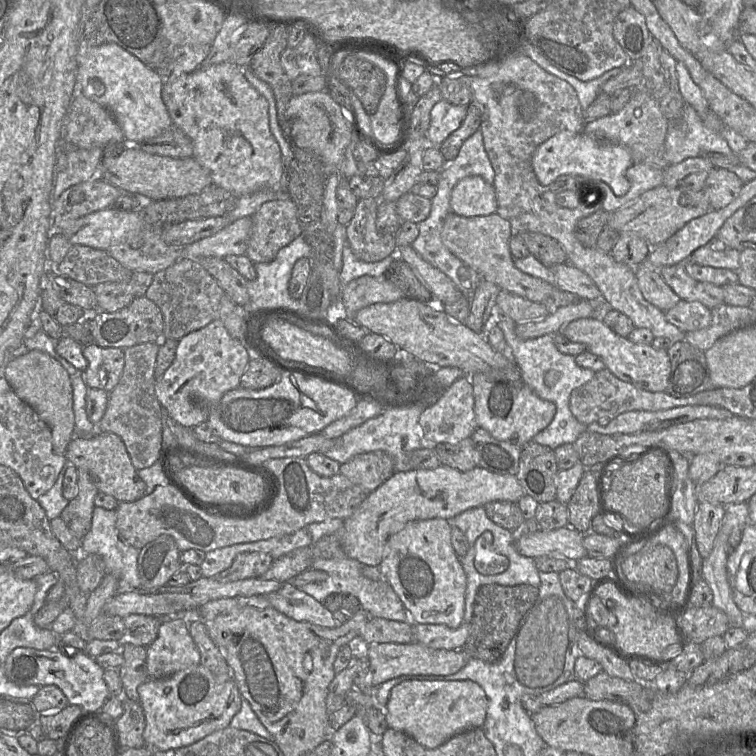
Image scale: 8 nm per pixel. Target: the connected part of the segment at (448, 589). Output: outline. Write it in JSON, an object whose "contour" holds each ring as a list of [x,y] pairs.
{"contour":[[[433,518],[406,524],[387,541],[378,567],[417,624],[443,624],[458,628],[464,623],[466,573],[452,542],[453,525],[449,520]]]}

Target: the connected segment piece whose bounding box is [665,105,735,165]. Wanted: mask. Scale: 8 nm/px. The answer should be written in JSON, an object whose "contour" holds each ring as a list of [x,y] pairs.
{"contour":[[[685,105],[682,116],[668,123],[665,140],[665,159],[669,165],[687,158],[719,153],[727,157],[735,155],[722,135],[721,129],[709,127],[697,111]]]}

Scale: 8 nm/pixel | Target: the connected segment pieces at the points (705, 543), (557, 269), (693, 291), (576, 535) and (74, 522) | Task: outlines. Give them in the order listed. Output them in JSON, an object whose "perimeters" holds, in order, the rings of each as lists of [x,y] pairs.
{"perimeters":[[[[700,502],[696,507],[691,530],[703,559],[707,558],[713,549],[724,515],[725,506],[721,504]]],[[[558,264],[550,270],[555,276],[556,286],[561,291],[576,294],[583,300],[602,298],[600,290],[593,280],[571,264]]],[[[681,263],[661,267],[659,274],[683,300],[701,302],[709,309],[725,303],[722,287],[691,278]]],[[[570,526],[550,531],[540,529],[533,534],[516,536],[516,548],[526,557],[553,556],[577,561],[588,556],[583,538],[583,533]]],[[[78,468],[77,474],[77,496],[69,501],[60,516],[69,530],[82,540],[91,528],[94,499],[98,490],[86,470]]]]}

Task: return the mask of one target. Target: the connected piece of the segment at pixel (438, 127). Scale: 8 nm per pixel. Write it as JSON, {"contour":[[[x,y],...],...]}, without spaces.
{"contour":[[[445,99],[436,103],[430,112],[430,124],[426,134],[429,145],[440,146],[457,130],[466,117],[467,106],[455,105]]]}

